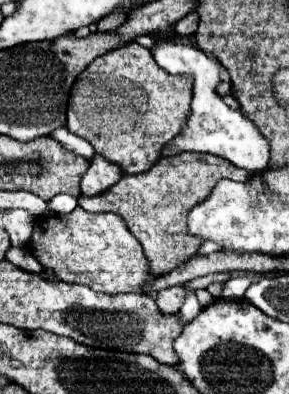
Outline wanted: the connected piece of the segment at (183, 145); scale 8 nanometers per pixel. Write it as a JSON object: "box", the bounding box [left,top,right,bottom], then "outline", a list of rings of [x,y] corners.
{"box":[153,40,269,172],"outline":[[[161,40],[153,50],[153,56],[157,64],[173,74],[173,76],[191,76],[193,78],[193,102],[191,102],[191,116],[187,120],[187,126],[177,138],[171,140],[171,148],[163,146],[161,156],[171,156],[183,152],[209,152],[217,154],[231,164],[245,168],[249,172],[265,170],[269,162],[269,144],[265,136],[255,125],[243,116],[241,112],[231,110],[217,94],[217,86],[223,82],[221,70],[223,66],[209,54],[205,54],[199,48],[189,48],[185,44],[171,44],[169,40]]]}

